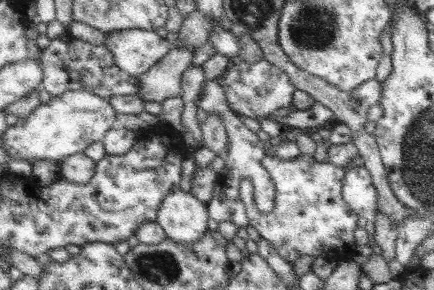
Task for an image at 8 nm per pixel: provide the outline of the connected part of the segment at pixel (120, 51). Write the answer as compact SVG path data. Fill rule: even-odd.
M133 29L113 31L107 46L115 53L117 65L139 78L171 53L173 43L158 35L156 30Z

